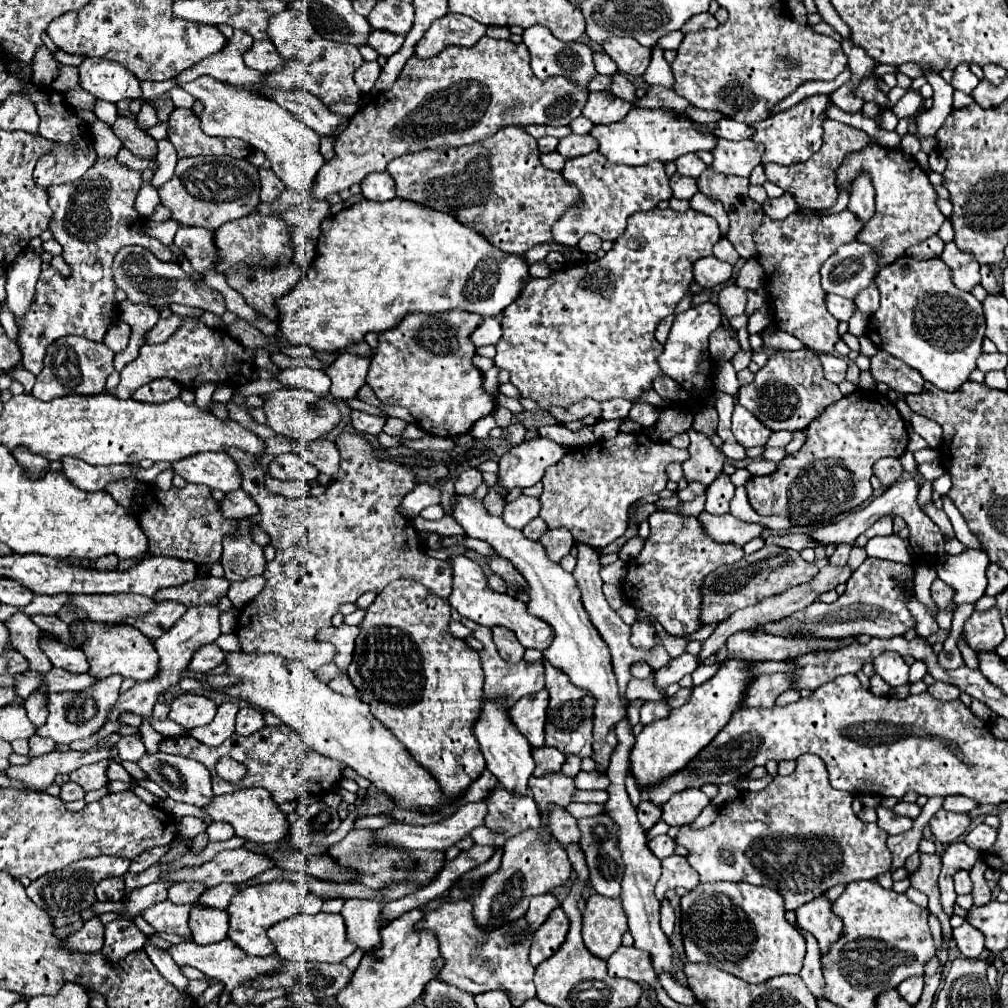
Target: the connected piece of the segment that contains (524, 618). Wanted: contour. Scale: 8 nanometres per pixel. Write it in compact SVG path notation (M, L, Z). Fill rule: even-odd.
M452 555L448 559L448 563L452 565L452 593L448 597L448 603L462 615L468 617L472 621L476 621L478 625L486 625L486 627L506 627L510 631L516 633L518 641L526 647L526 649L538 649L544 651L548 649L548 645L552 643L552 629L548 627L546 621L532 617L526 611L526 605L510 595L500 595L496 591L492 591L488 587L488 581L484 577L484 571L480 569L478 563L470 561L464 555Z

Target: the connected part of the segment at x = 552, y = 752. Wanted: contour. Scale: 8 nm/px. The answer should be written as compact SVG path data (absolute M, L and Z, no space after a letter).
M540 747L540 749L532 749L532 757L536 761L536 769L534 775L540 777L544 773L552 773L552 771L560 771L562 763L566 761L566 757L552 747Z

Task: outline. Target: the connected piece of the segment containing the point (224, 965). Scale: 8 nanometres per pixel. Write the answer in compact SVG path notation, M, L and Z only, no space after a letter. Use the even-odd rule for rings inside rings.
M224 939L220 943L212 943L212 945L204 945L204 947L198 947L196 943L192 941L186 941L186 943L180 943L180 945L172 945L170 947L170 955L174 957L174 961L178 965L190 965L190 967L196 967L200 969L204 975L208 977L214 977L218 981L224 983L224 992L232 992L234 987L238 987L242 981L252 981L252 977L260 977L260 975L270 975L270 973L276 973L284 959L278 957L278 955L270 955L270 957L254 957L254 955L248 955L244 953L240 947L236 947L230 939Z

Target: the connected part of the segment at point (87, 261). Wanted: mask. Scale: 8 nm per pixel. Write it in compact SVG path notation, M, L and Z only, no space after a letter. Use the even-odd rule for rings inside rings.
M96 157L96 163L84 173L82 179L74 181L74 183L64 183L64 185L52 185L48 187L48 203L54 211L54 217L50 221L50 231L54 235L54 239L64 247L64 261L70 267L70 275L62 275L58 269L46 269L40 273L40 279L36 283L36 297L28 309L28 313L24 313L24 317L16 319L16 327L18 327L18 345L20 345L20 353L22 353L22 365L24 369L28 369L30 373L38 375L42 371L42 363L46 357L46 347L50 343L54 343L60 337L66 335L80 335L86 337L90 341L104 341L104 335L110 327L110 321L114 321L118 317L118 305L116 305L116 283L112 281L112 261L114 255L126 247L126 245L140 245L144 249L148 249L150 253L154 253L156 259L160 261L176 261L178 257L170 251L168 245L160 243L158 239L152 239L148 235L142 233L142 217L140 213L134 209L134 201L136 195L140 191L142 185L142 173L140 171L132 171L128 167L124 167L122 163L116 161L116 157Z

